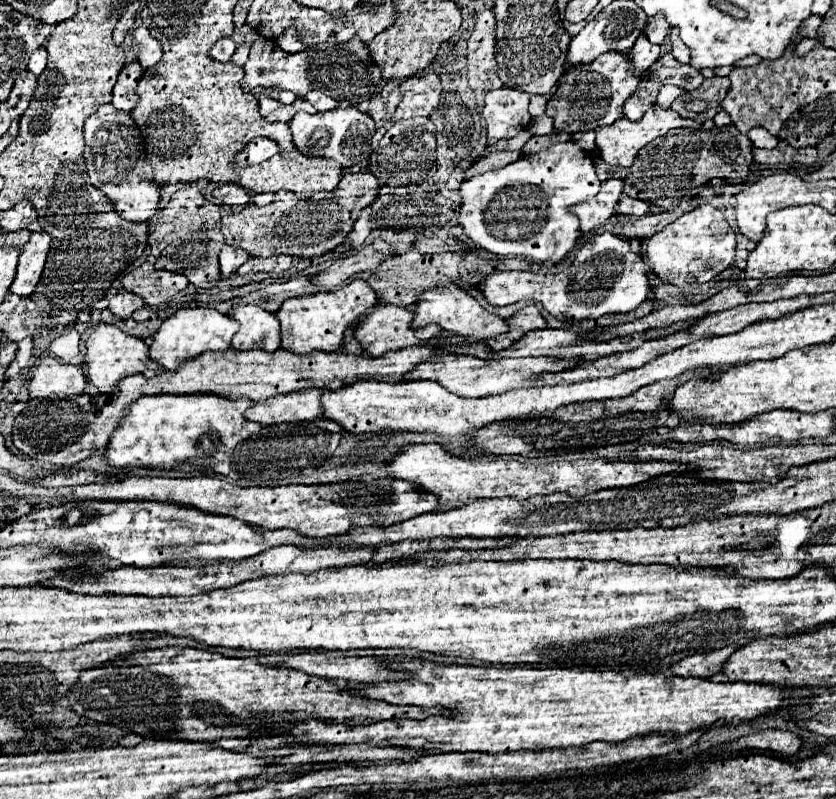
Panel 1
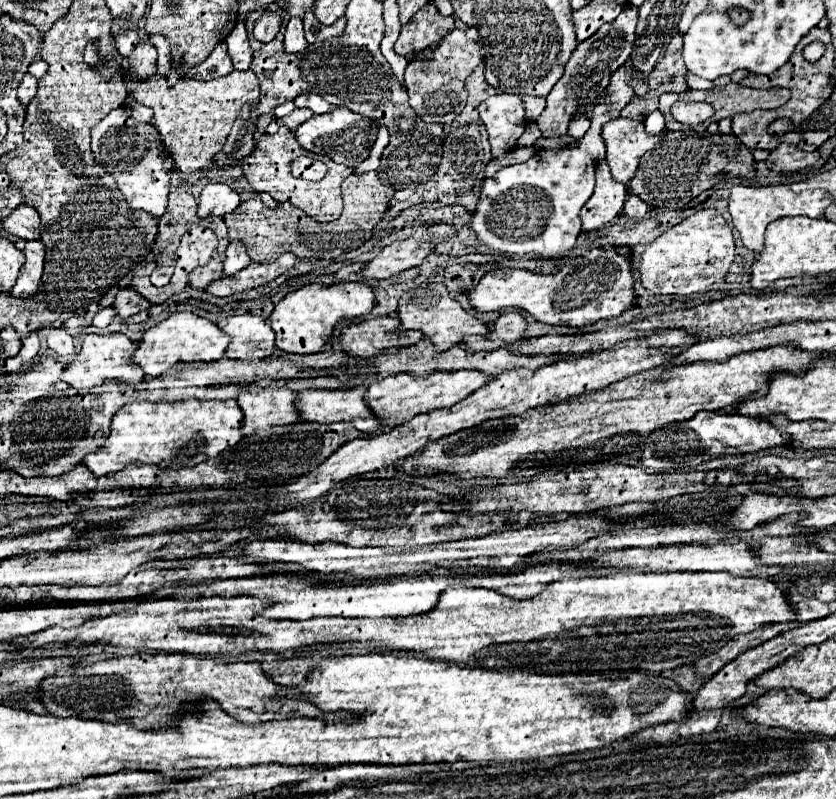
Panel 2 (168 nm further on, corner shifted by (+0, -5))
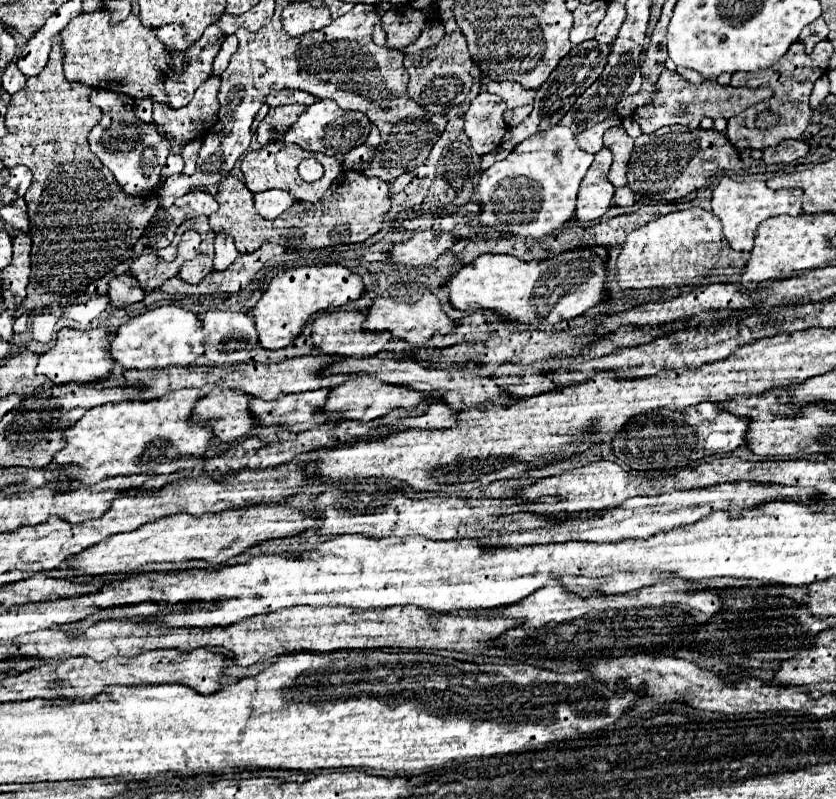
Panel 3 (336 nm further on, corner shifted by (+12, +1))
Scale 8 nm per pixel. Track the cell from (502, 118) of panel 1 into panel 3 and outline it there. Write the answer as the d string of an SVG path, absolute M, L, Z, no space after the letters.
M482 91L472 103L464 117L464 131L478 155L492 153L500 147L506 123L502 113L506 111L504 101L498 95Z

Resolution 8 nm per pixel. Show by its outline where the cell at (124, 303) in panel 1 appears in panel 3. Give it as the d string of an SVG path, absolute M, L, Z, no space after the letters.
M124 273L124 275L118 275L110 281L110 289L108 289L108 297L110 297L110 303L114 307L126 307L126 305L132 305L136 301L142 301L144 299L144 291L140 287L140 283L136 281L136 277L132 277L130 273Z

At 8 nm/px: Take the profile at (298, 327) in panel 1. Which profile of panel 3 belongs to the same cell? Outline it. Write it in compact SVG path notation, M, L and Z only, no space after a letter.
M312 265L312 267L286 269L270 281L264 295L250 311L256 323L258 343L264 349L288 347L300 335L310 315L332 307L342 307L344 303L358 299L362 291L364 291L362 277L342 265Z

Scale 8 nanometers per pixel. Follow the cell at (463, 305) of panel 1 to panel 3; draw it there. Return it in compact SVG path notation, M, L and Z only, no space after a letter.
M400 283L390 285L382 295L374 299L366 313L364 329L366 331L388 331L392 337L408 341L412 345L424 345L434 333L450 333L456 325L446 317L440 307L440 301L430 293L428 287L418 283Z

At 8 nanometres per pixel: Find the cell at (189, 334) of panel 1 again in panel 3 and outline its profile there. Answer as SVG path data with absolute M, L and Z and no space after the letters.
M178 305L156 307L124 323L112 343L110 355L124 369L148 369L148 367L168 367L168 365L192 365L204 353L204 333L202 323L192 311Z

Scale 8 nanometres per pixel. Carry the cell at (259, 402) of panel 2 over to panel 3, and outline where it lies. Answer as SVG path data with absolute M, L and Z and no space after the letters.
M214 387L192 409L192 421L212 425L212 435L224 443L242 439L254 429L254 419L248 413L250 395Z

